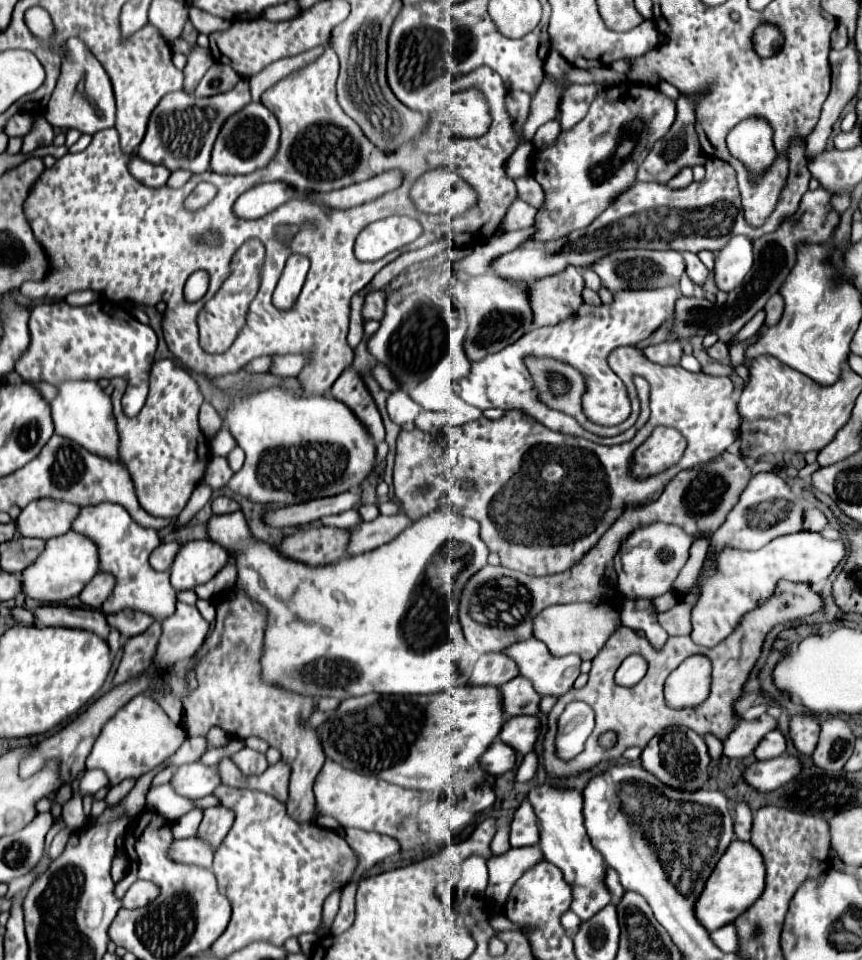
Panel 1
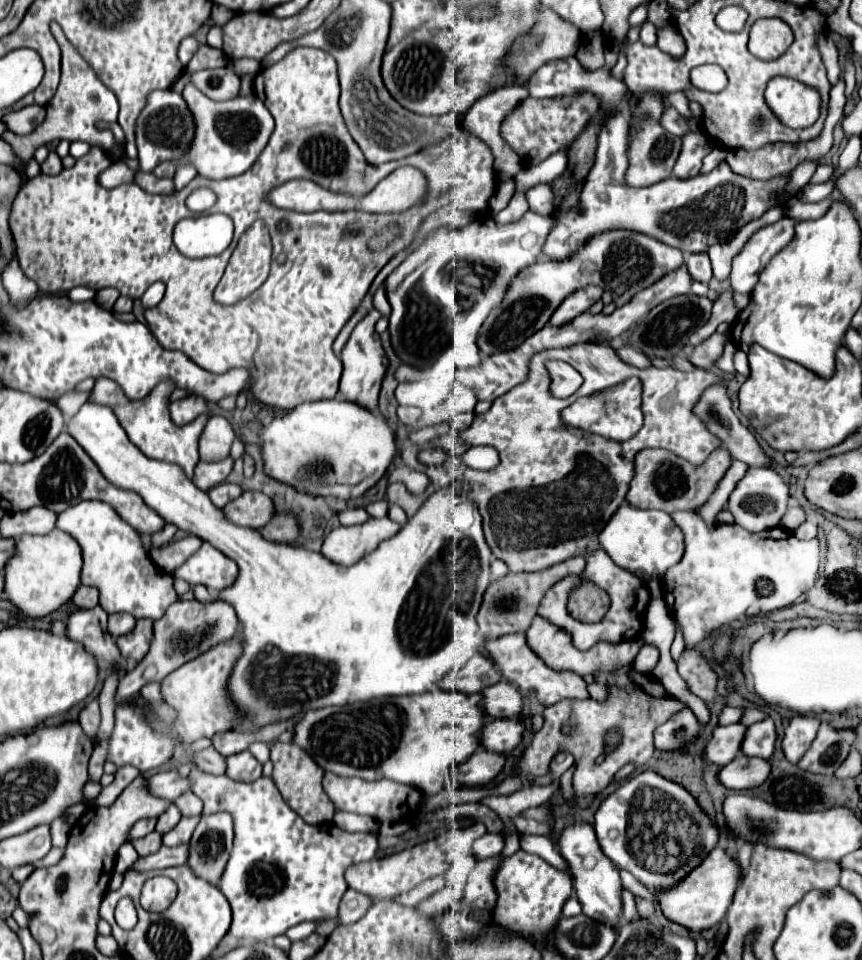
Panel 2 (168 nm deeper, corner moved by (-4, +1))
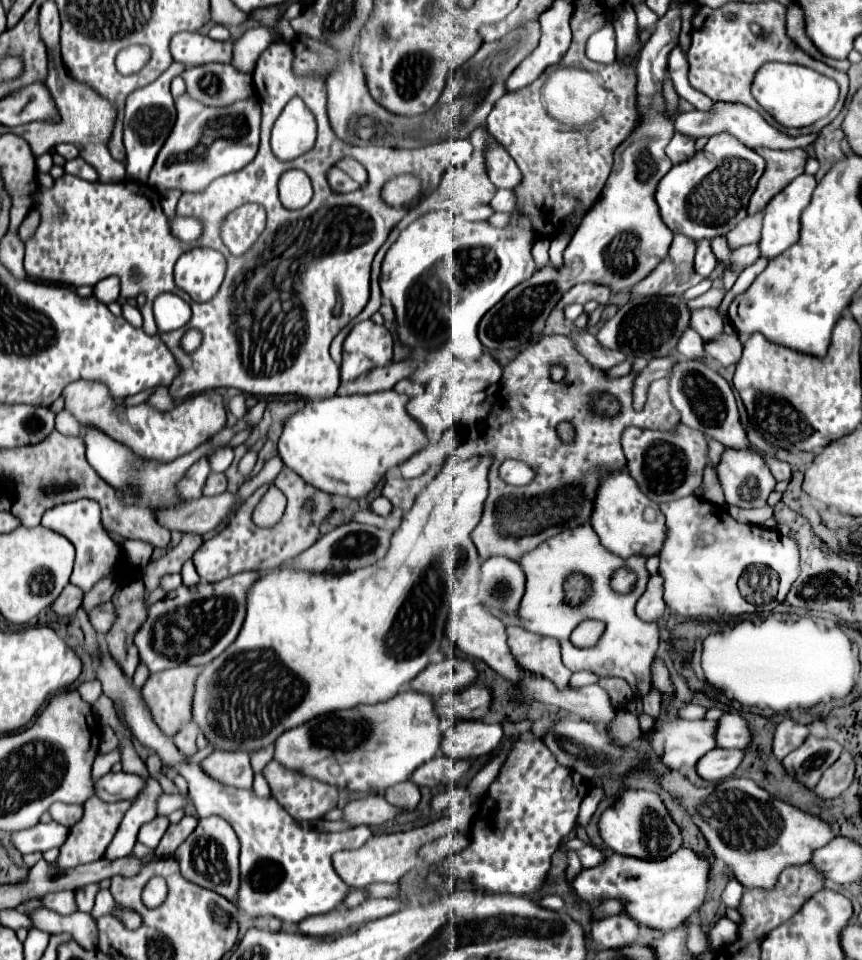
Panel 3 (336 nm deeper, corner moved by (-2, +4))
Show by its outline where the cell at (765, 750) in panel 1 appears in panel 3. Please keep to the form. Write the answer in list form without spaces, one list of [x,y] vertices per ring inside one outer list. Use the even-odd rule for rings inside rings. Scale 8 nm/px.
[[[726,714],[718,722],[718,738],[716,744],[720,748],[738,748],[746,750],[754,742],[754,734],[750,730],[750,724],[740,714]]]

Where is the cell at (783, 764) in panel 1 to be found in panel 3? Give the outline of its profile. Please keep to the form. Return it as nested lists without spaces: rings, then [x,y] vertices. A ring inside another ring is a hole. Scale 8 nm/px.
[[[716,748],[716,750],[708,752],[704,758],[700,758],[700,762],[696,764],[696,772],[706,782],[720,782],[720,780],[732,776],[740,768],[742,760],[744,760],[742,750]]]

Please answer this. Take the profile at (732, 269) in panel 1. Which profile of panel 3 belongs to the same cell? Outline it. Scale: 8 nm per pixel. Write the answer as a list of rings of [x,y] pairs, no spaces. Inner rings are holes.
[[[802,174],[802,176],[796,176],[782,192],[778,192],[778,194],[768,202],[768,206],[764,208],[762,236],[760,236],[760,242],[758,242],[758,246],[760,246],[760,256],[762,256],[762,258],[776,258],[778,254],[782,254],[782,252],[788,250],[792,244],[798,242],[800,214],[802,214],[802,210],[810,204],[816,186],[818,186],[818,182],[814,180],[814,176]]]

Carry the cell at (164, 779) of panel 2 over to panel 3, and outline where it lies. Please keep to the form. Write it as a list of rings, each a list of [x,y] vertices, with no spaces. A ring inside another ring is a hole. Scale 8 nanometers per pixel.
[[[108,772],[100,780],[94,782],[98,798],[104,802],[118,802],[118,800],[132,800],[146,788],[146,778],[128,772]]]

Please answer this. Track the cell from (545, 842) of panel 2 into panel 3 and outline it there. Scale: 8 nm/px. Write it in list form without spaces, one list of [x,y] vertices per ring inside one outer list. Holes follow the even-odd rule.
[[[684,848],[672,854],[672,858],[664,858],[660,862],[644,862],[638,858],[612,854],[604,866],[580,870],[572,880],[572,886],[578,896],[588,902],[596,902],[600,898],[620,898],[628,916],[632,916],[632,920],[636,920],[640,926],[668,932],[676,926],[682,926],[706,902],[708,882],[708,858],[690,848]]]

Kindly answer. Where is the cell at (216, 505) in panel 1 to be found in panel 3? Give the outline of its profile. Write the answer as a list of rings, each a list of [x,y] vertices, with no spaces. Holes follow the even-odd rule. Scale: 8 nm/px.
[[[212,474],[204,486],[204,496],[216,496],[226,490],[226,476],[224,474]]]

